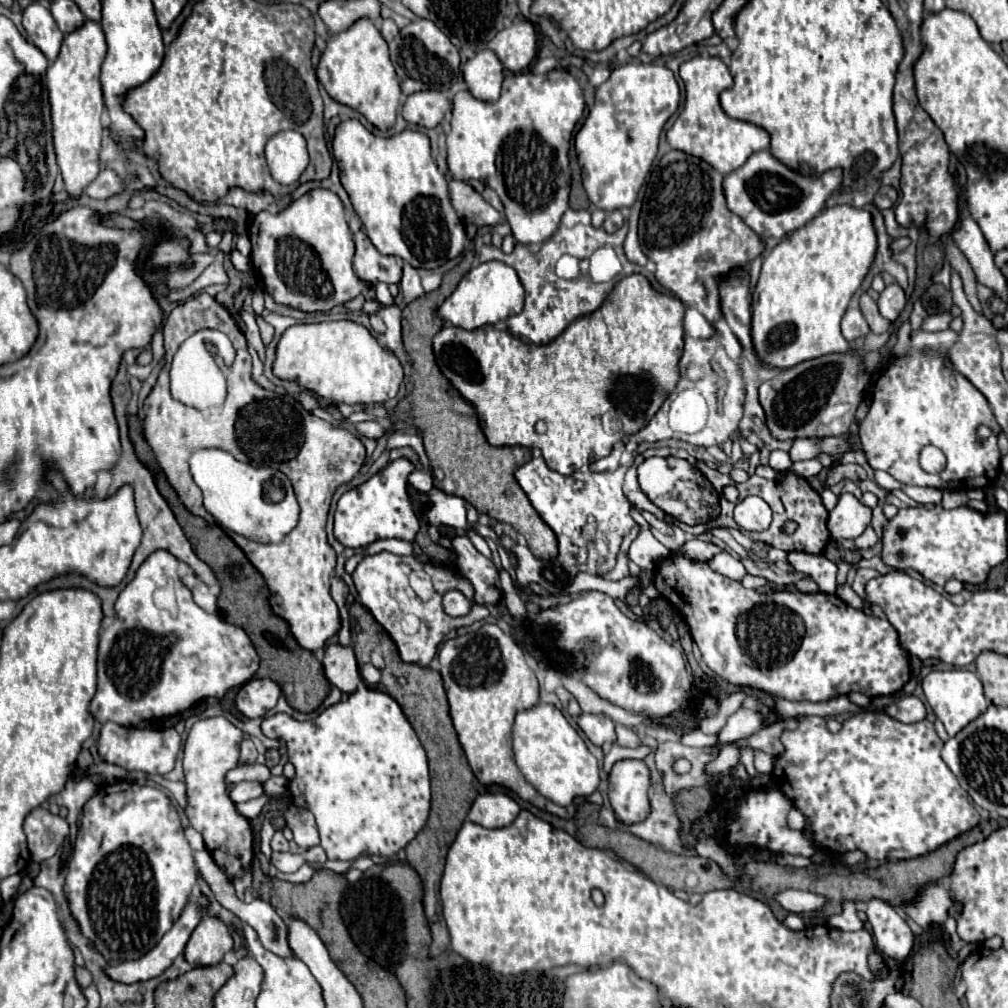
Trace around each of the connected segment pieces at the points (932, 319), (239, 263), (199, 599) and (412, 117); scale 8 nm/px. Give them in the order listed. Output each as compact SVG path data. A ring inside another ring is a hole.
M944 313L944 315L928 315L924 319L924 323L922 323L920 329L924 329L924 331L942 331L942 329L946 329L950 325L950 321L952 321L950 313Z
M232 249L230 259L232 259L232 264L236 265L236 269L240 272L247 272L253 267L250 257L242 255L237 249Z
M194 573L182 575L180 581L192 591L192 597L194 597L196 605L200 605L208 613L216 613L216 597L208 593L208 587L202 585L202 581L198 581L198 577L194 577Z
M414 93L402 107L402 117L408 123L432 129L440 125L444 113L450 109L450 101L442 93Z

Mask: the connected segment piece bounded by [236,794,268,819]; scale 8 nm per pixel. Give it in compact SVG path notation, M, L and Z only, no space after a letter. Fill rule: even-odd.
M263 794L262 797L258 797L258 799L252 799L252 801L246 801L246 803L238 803L236 809L238 809L242 815L254 815L254 819L256 819L266 803L268 803L268 797Z

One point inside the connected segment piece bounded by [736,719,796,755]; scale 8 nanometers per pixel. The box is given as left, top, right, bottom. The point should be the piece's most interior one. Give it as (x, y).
(768, 739)

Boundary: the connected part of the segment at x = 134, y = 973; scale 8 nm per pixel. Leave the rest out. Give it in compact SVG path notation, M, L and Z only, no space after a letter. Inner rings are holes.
M192 897L188 901L188 905L184 907L180 919L162 937L162 941L150 953L146 953L146 957L142 957L138 961L126 961L120 965L106 965L104 975L110 977L112 981L126 983L126 985L142 983L142 981L162 975L172 965L172 961L184 951L192 931L200 923L200 919L202 917L198 917L198 909L194 909L194 897Z

